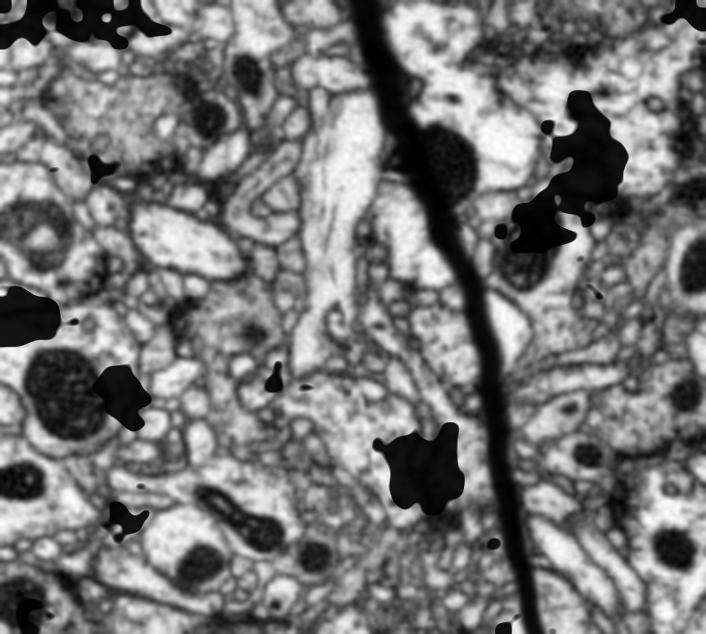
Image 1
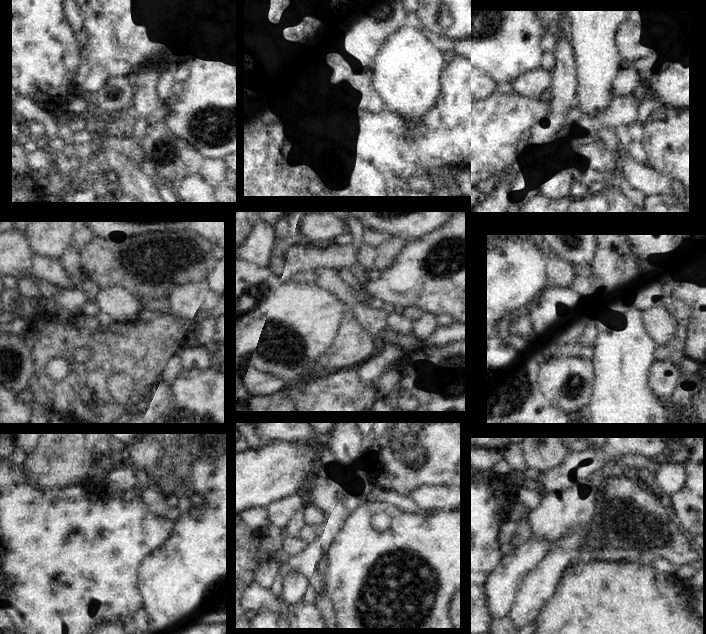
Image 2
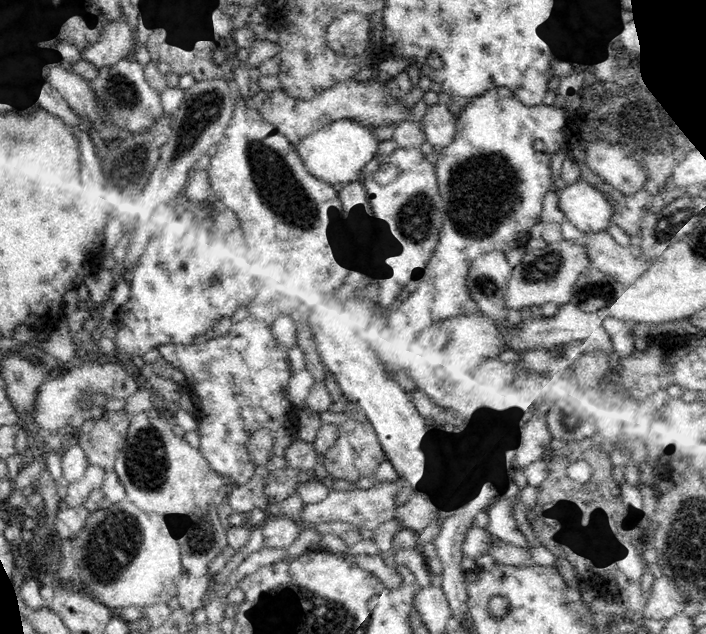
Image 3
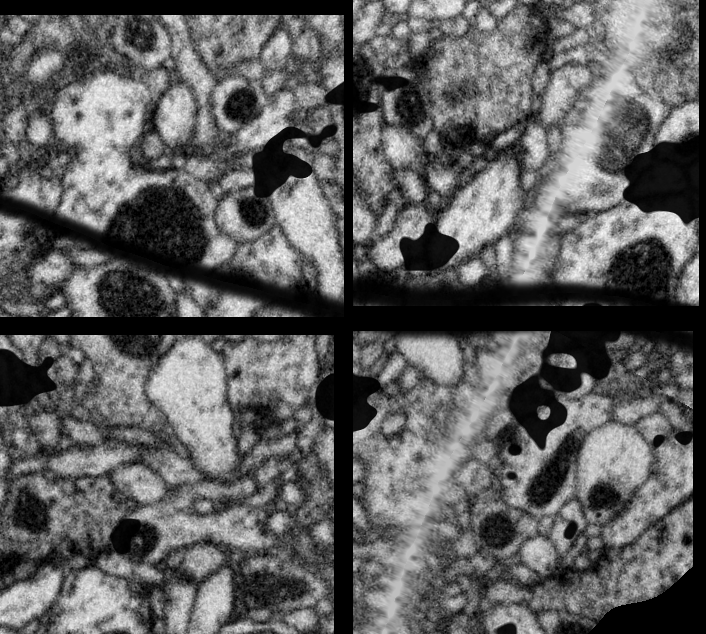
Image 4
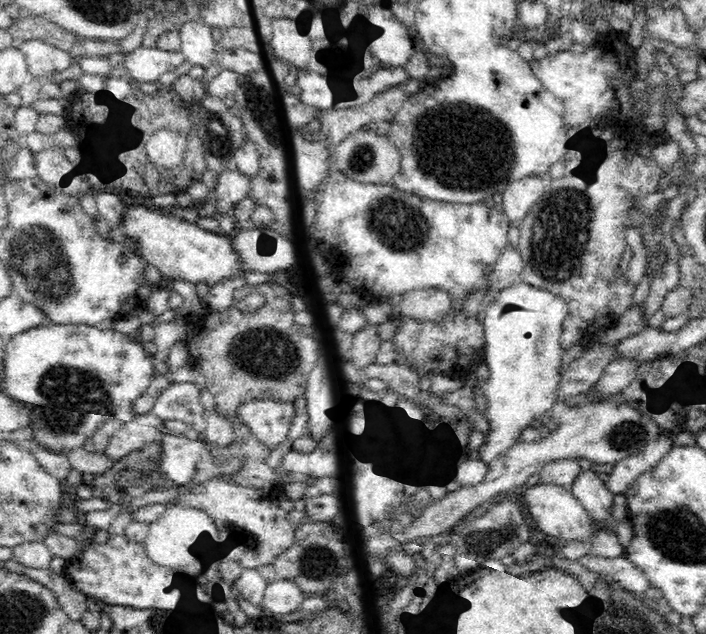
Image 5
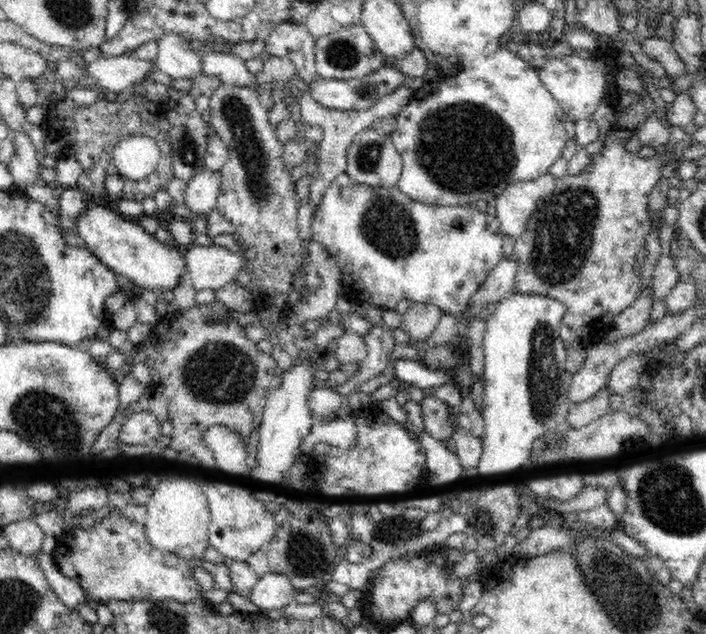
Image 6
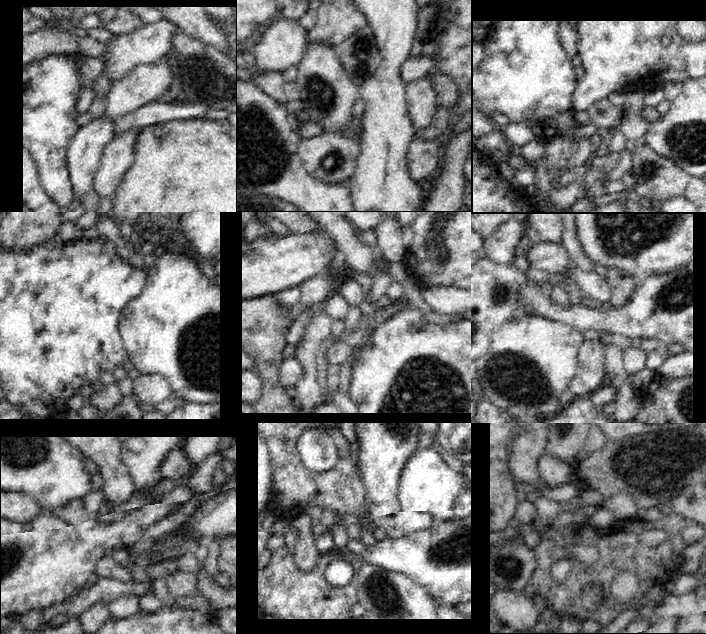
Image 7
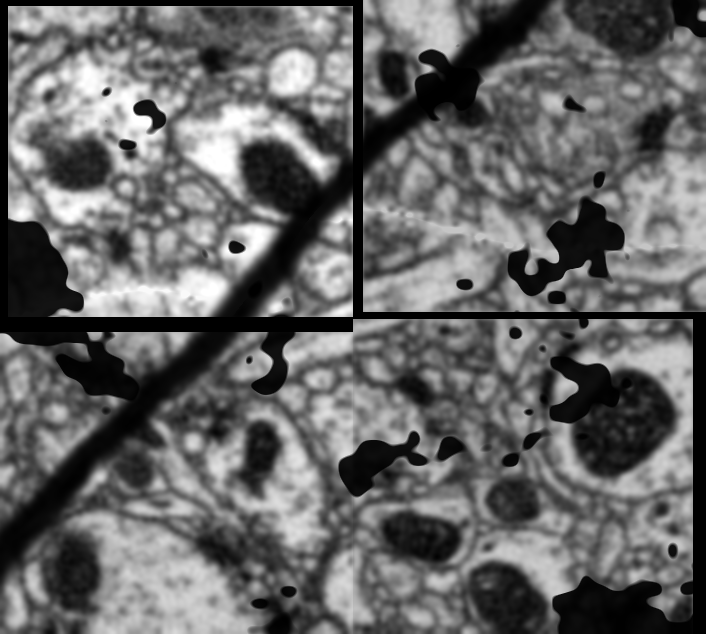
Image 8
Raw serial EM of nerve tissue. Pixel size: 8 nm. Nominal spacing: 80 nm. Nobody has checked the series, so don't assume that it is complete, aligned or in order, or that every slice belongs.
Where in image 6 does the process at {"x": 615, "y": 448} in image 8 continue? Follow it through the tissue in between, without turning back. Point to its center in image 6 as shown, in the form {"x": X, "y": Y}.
{"x": 60, "y": 399}

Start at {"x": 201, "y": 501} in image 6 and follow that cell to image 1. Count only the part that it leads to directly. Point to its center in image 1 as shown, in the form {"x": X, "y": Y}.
{"x": 181, "y": 542}

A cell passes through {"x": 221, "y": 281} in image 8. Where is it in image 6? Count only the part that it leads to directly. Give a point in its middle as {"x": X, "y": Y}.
{"x": 525, "y": 387}

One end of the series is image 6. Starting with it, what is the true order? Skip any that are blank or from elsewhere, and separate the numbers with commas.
6, 5, 4, 1, 2, 7, 3, 8

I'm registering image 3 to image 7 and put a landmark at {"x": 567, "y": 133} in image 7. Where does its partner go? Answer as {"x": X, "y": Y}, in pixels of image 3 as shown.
{"x": 130, "y": 338}

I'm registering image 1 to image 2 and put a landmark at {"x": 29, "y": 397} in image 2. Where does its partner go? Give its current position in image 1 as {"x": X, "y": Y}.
{"x": 191, "y": 154}

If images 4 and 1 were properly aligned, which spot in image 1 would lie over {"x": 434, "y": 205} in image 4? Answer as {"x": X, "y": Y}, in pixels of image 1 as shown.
{"x": 208, "y": 211}

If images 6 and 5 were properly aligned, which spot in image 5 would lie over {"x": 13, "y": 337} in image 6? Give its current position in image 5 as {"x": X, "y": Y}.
{"x": 36, "y": 321}

